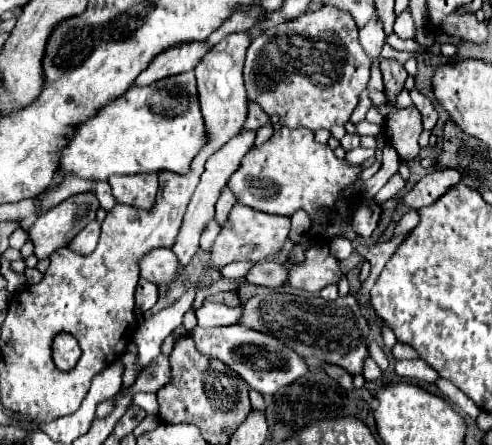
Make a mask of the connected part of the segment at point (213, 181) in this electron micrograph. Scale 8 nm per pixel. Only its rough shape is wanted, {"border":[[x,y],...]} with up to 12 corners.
{"border":[[241,129],[205,163],[173,245],[189,265],[215,203],[255,131]]}

